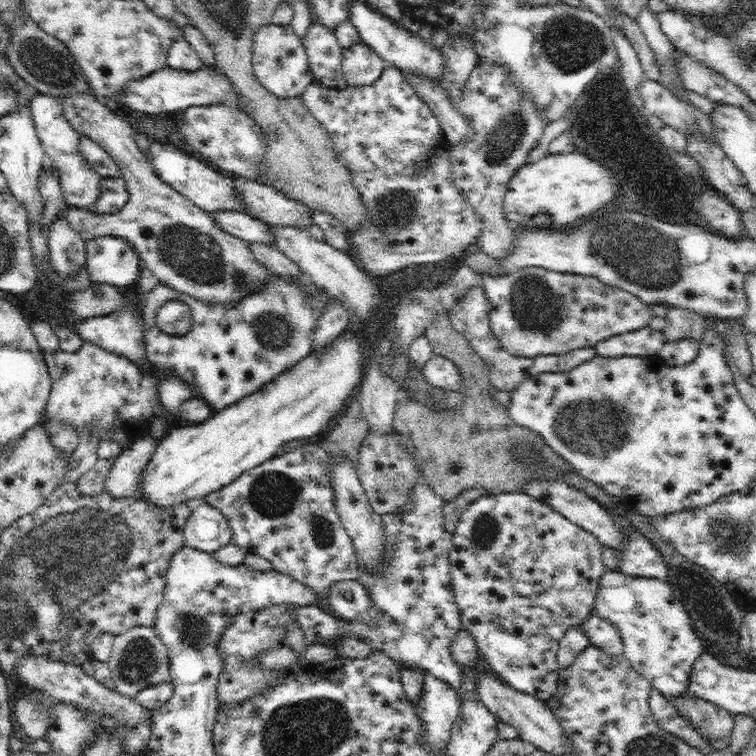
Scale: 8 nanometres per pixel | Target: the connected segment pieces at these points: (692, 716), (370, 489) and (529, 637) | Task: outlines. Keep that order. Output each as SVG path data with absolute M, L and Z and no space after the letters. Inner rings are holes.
M686 692L684 698L670 696L674 708L698 731L698 735L710 745L731 742L734 715L724 708Z
M395 430L386 434L380 431L368 431L363 440L357 462L357 475L364 487L370 505L379 515L396 512L398 508L405 508L410 500L410 494L418 482L418 469L412 455L400 446L400 437Z
M524 490L519 493L493 493L486 496L480 496L468 506L458 511L458 520L453 532L451 546L448 550L448 563L450 563L452 590L455 594L455 604L460 610L460 619L462 627L468 630L476 640L478 651L484 654L486 662L490 663L491 674L495 674L511 686L514 690L521 693L535 696L540 700L554 701L558 692L557 687L561 685L558 681L559 663L556 659L556 652L559 650L560 640L565 634L574 628L582 625L592 614L594 614L596 592L600 582L600 576L604 574L606 566L602 560L602 551L604 545L585 528L570 522L565 516L562 516L557 510L554 510L549 504L526 494ZM495 618L500 618L501 623L494 623Z

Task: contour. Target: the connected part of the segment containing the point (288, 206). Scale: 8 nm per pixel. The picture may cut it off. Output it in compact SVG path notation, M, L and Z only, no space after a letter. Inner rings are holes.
M237 176L234 179L237 196L246 205L246 212L252 218L273 226L281 224L306 230L314 223L310 217L313 210L304 203L291 200L264 183L248 181L244 177Z

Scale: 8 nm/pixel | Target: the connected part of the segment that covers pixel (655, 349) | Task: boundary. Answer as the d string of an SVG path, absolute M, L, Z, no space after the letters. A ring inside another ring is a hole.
M644 327L600 341L595 344L594 351L602 357L630 355L645 358L658 354L666 341L663 331Z

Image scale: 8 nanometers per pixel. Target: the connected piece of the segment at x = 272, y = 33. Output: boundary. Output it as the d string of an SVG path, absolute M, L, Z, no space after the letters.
M272 22L261 26L253 36L252 66L254 74L262 86L278 97L296 97L313 83L314 75L311 71L308 55L301 39L288 25Z

